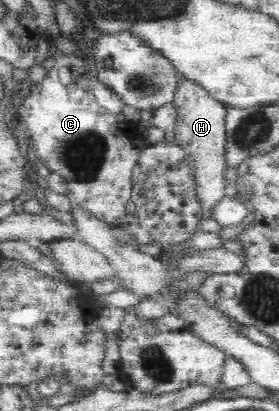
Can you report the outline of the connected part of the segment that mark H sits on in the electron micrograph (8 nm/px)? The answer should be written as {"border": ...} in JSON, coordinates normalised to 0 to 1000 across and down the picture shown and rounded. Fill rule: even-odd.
{"border":[[[638,190],[638,219],[620,248],[638,270],[624,309],[624,348],[656,365],[695,431],[699,482],[713,491],[720,535],[760,535],[760,506],[810,477],[810,309],[814,260],[767,243],[742,219],[703,209],[667,190]]]}

